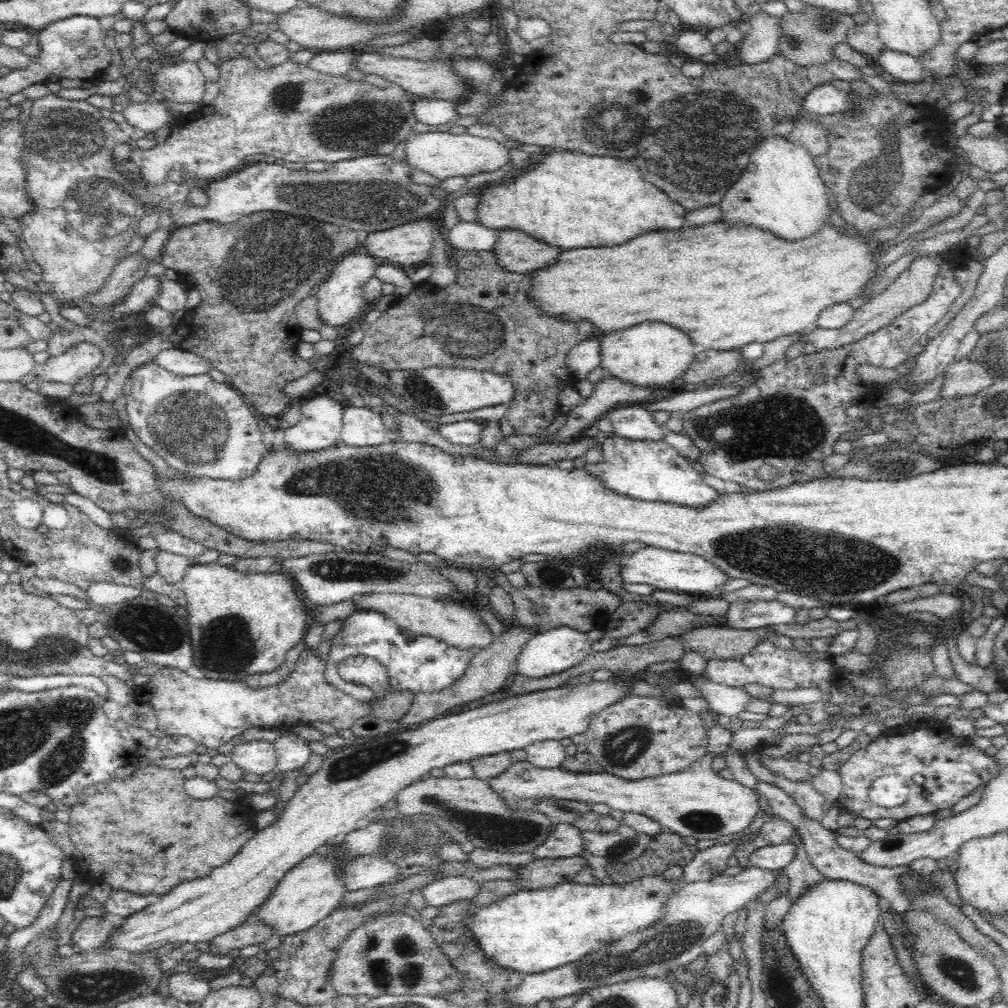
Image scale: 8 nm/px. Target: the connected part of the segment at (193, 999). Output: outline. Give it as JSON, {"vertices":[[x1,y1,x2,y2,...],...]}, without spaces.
{"vertices":[[172,972,168,979,171,996,191,1004,199,1004,210,992,209,982,190,972]]}

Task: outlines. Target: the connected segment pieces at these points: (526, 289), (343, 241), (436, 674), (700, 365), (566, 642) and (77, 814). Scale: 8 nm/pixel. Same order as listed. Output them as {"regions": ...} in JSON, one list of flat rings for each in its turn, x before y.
{"regions":[[[450,248,448,252,449,257,458,263,457,279,452,286,446,288,440,288,435,285,431,285,430,282,420,282,415,286,415,290,410,292,410,295,404,296,404,298,397,298,388,307,386,311,383,311,380,318,370,325,370,328,365,331,363,340,360,344,351,346,351,353,353,355,354,363,372,365,373,367,384,368,385,371,394,370,419,370,430,366,448,366,458,368,474,368,475,370,486,370,494,372,498,375,506,374,512,385,514,386,514,396,512,396,510,402,507,404,507,411,504,416,499,420,502,427,502,435,540,435,546,428,555,427,559,422,556,418,557,412,557,400,561,390,566,389,566,386,570,384,571,373,567,366,568,351,570,351,575,345,582,343,584,340,590,339,590,333,594,332,594,326,588,321,566,321,562,317,550,317,548,313,542,311,532,299,530,299,530,290,532,290,531,273,516,273,510,270,504,270,497,262,497,254,493,250,486,251,474,251,474,250,458,250,457,248]],[[276,210,246,214,226,224,202,220,198,224,174,228,163,245,158,262,164,268,175,270,179,281,187,288,200,291,202,302,179,315,178,328,174,334,165,336,157,333,146,344,125,350,120,370,109,375,99,400,114,403,123,394,123,385,136,368,153,361,158,352,172,348,196,354,212,368,224,373,226,384,235,387,258,415,280,416,292,402,292,397,280,391,282,386,306,376,314,368,313,361,304,361,296,355,303,330,298,325,298,304,314,294,342,256,359,250,359,246,358,234,347,226]],[[360,609,345,618,342,629,333,638,333,643,326,663,326,680,343,690,352,698,370,701,375,692,362,682,347,681,338,673,338,662,348,656,366,654,387,666,391,690,411,690,412,692,432,692,447,688,456,678,462,676,470,662,470,653,447,645,444,641,430,636,416,636,410,630,402,628,393,618,377,610]],[[699,349,694,362,680,378,683,384,688,383,699,387,706,380,718,380,739,371,739,363,742,360,742,354,738,349,732,351]],[[556,626,550,630,534,634,522,646,517,656,516,673,530,678,542,678,550,674,558,674,563,670,576,666,592,653,592,643,586,633,570,628,569,626]],[[144,764,144,765,136,765,135,772,131,776,128,776,124,779,115,779,115,780,109,781,108,783,104,783,102,785,91,785,81,796,80,801,78,803,75,803,71,807,70,820,67,823,68,826,70,827,69,837,72,843,74,844,74,849,76,849,76,852,74,852,72,856,74,872,76,876,90,883,91,885,94,885,96,883,106,883,111,886,112,890,121,890,121,891,128,891,128,892,136,893,136,894,159,896,162,894,166,894,168,890,172,890,174,886,178,886,178,884,180,884,182,881,202,878,202,876,206,876,206,874,208,874,210,870,212,870,214,867,220,867,220,866,223,866,224,864,227,864,232,858,234,858,234,856,239,852,242,846,244,846,245,843,249,841,250,838,253,838,254,834,258,831,254,822,254,814,246,808,246,806,243,804,241,800,228,801,224,798,221,798,220,796,217,796,217,794,213,798,208,798,205,800,192,799,190,796,188,796,188,792,186,792,186,790,184,789,185,783,186,783,186,778,182,775,181,770,171,770,165,767,160,767,160,766,151,765,151,764]]]}

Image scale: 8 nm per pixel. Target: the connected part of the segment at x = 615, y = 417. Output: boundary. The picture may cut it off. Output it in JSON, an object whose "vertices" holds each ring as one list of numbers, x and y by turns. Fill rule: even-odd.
{"vertices":[[626,403,606,415,614,426,613,435,634,441,660,441,664,437,666,427,658,425,644,405]]}

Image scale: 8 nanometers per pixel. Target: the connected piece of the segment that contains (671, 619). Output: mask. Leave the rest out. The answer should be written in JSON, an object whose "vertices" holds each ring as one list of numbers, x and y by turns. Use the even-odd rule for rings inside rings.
{"vertices":[[676,607,668,612,659,613,655,621,648,626,647,631,658,640,663,637,682,635,686,630,700,626,721,626,724,617,704,616,692,614,682,607]]}

